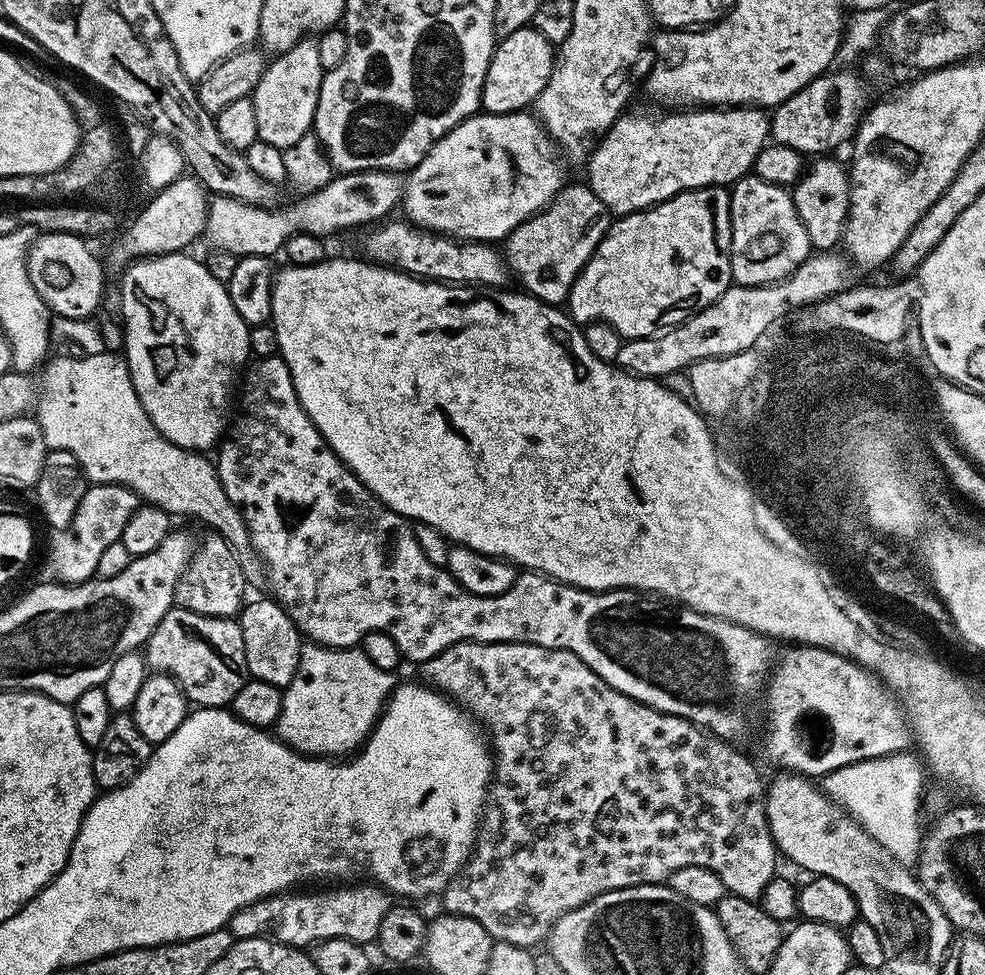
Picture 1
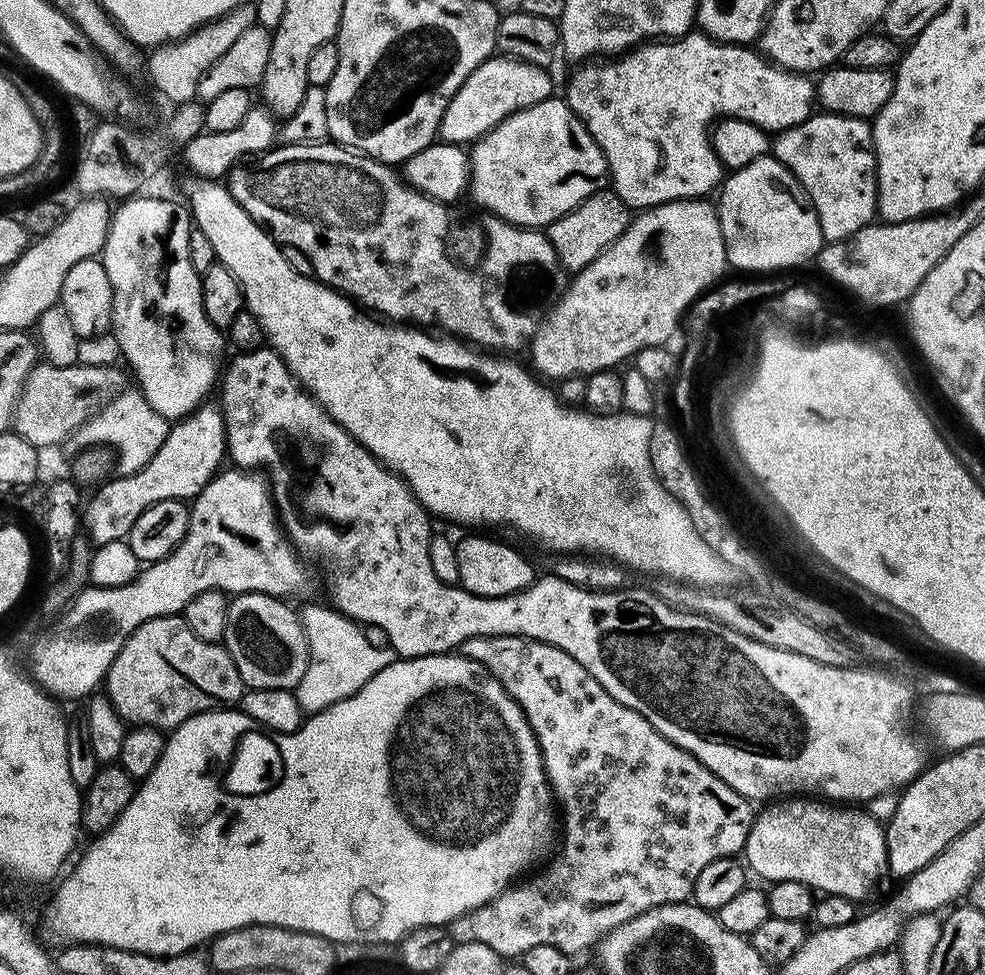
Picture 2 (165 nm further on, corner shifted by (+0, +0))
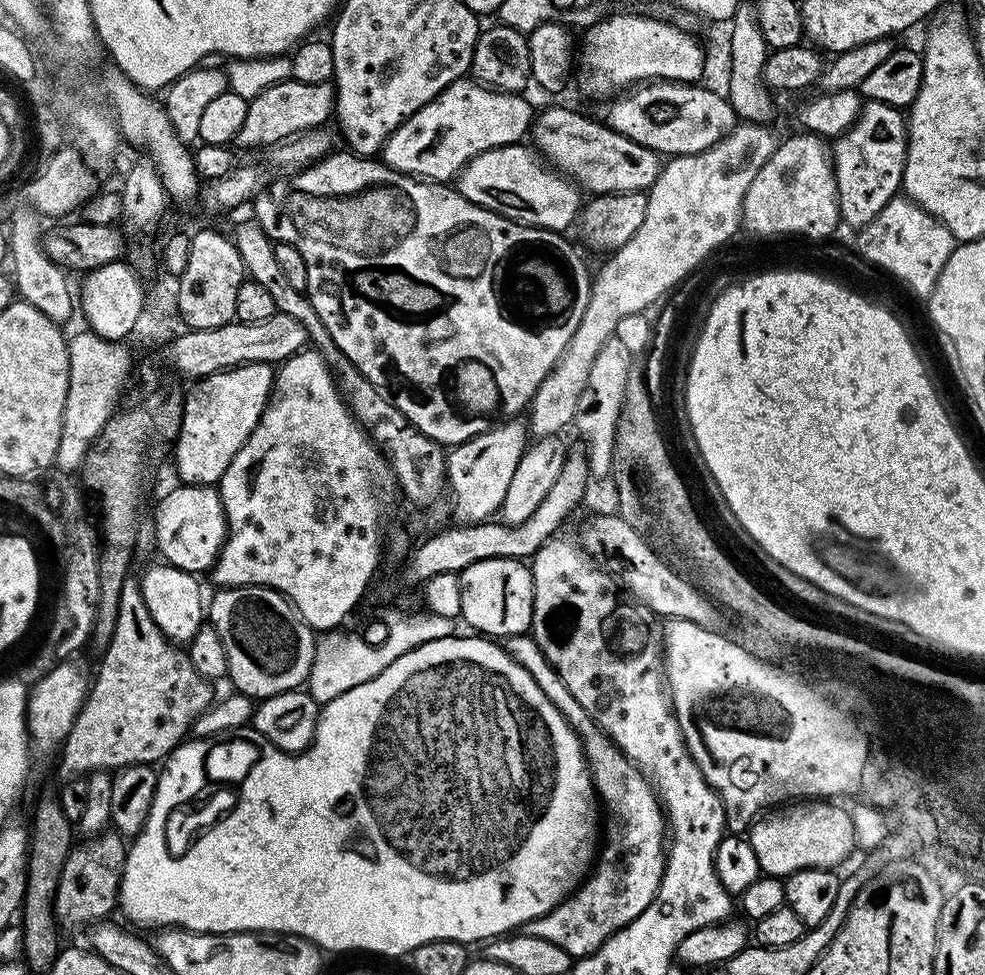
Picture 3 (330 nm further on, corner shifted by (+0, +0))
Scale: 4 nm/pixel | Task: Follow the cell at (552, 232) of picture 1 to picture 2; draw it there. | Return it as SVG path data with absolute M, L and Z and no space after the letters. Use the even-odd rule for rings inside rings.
M601 190L548 225L546 235L554 246L562 266L569 273L575 274L590 266L590 262L594 262L594 258L598 258L602 250L609 248L626 231L629 219L630 209L622 198L618 198L614 191Z

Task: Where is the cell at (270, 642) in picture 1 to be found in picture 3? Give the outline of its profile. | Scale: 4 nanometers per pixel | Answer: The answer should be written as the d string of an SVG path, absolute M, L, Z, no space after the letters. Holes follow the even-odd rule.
M220 588L212 604L207 605L206 616L210 625L217 631L218 638L225 648L228 659L227 679L232 679L233 689L237 693L257 701L264 700L274 694L282 694L299 689L307 681L314 654L316 653L317 637L314 629L301 618L296 607L280 592L272 588Z

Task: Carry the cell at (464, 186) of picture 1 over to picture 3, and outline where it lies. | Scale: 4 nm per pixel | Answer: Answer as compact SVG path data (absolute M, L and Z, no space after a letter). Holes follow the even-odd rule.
M548 108L535 117L530 129L530 144L553 169L572 181L576 187L592 196L605 196L611 192L648 192L659 177L662 160L657 153L643 148L638 142L618 134L607 123L591 120L572 108Z

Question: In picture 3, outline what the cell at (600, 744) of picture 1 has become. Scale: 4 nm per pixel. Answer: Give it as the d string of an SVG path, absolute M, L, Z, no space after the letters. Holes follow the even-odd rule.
M531 635L507 637L506 650L512 655L514 662L518 662L532 675L534 682L542 686L546 698L550 698L550 702L558 706L560 713L568 719L569 726L580 737L580 743L584 746L584 758L588 761L588 771L599 803L602 805L602 843L599 845L598 855L595 857L590 874L580 881L579 888L572 895L564 897L564 901L554 906L554 910L524 925L522 932L526 936L546 938L546 942L554 942L554 946L562 946L562 950L566 950L566 954L574 958L588 956L594 950L598 950L598 946L602 946L602 942L610 939L620 928L625 928L630 922L634 922L634 918L638 918L638 914L642 914L642 910L646 910L646 906L650 906L650 902L656 897L666 863L665 809L649 777L625 756L622 749L612 743L607 732L592 719L586 709L579 705L578 699L574 698L574 694L563 684L562 678L543 656L542 650L533 642Z

